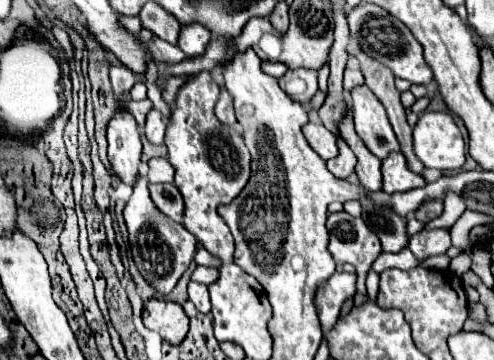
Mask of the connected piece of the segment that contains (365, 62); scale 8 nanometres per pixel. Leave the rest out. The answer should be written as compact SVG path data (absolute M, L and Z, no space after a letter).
M358 50L354 56L360 62L360 70L364 74L366 86L376 94L376 98L386 108L390 124L392 124L396 138L402 146L402 154L406 156L408 168L412 172L424 174L424 164L418 160L418 156L412 150L412 128L406 122L406 112L404 112L402 102L400 102L400 92L394 86L394 74L390 72L390 68L386 68L384 64L378 64L378 60L374 60L372 56L368 56L362 50Z

